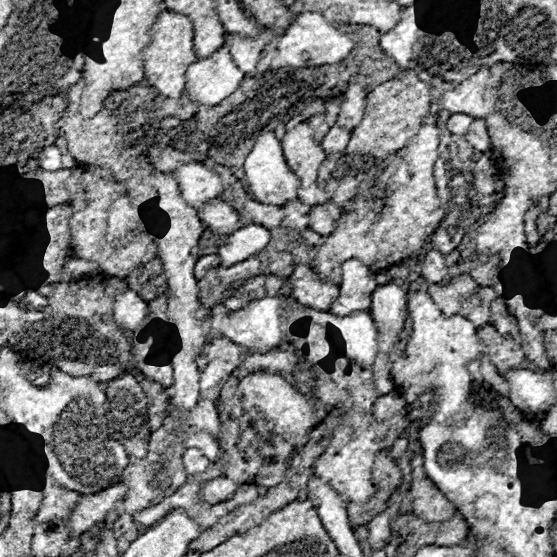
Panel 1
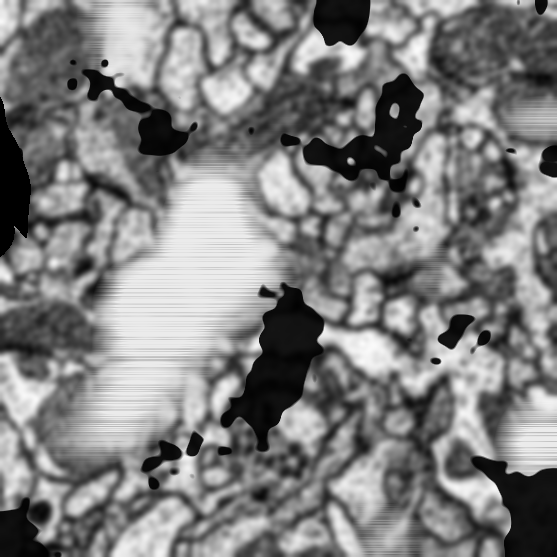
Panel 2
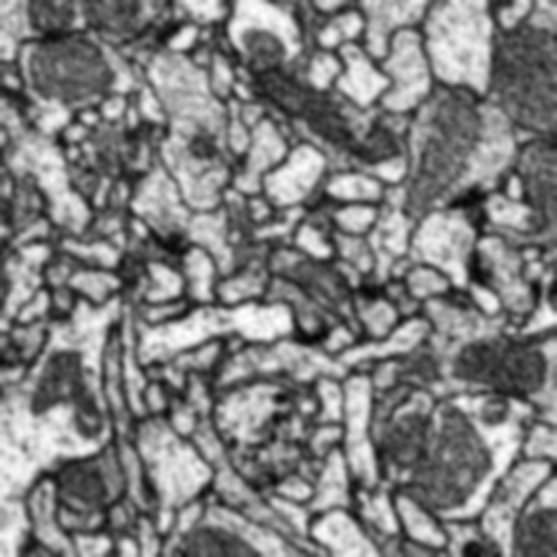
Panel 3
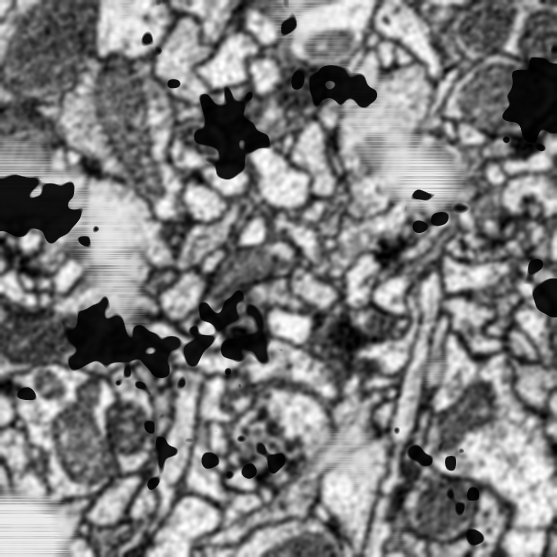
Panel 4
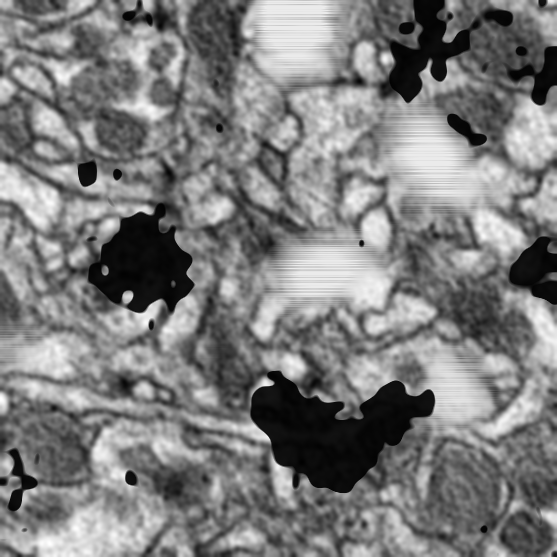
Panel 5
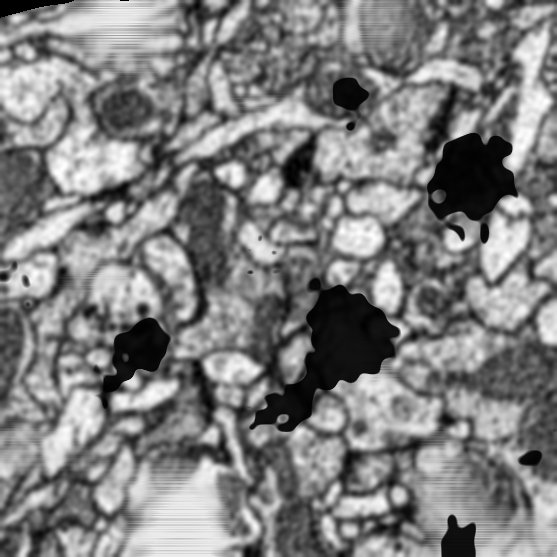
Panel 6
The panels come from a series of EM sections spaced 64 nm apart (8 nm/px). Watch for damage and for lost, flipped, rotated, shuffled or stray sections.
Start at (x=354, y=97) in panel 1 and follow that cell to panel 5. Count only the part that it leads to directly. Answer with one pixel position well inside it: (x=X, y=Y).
(x=495, y=363)

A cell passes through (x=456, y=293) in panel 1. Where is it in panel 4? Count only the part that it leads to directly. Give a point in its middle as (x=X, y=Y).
(x=475, y=317)

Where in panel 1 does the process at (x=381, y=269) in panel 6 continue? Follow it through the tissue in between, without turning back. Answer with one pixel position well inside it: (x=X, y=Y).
(x=198, y=185)

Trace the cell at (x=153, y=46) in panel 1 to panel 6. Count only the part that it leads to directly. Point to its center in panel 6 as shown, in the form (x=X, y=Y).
(x=506, y=306)

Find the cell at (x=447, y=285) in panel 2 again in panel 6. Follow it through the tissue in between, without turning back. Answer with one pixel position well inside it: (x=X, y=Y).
(x=222, y=99)

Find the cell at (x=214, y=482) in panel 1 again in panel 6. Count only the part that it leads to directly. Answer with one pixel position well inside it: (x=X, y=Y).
(x=99, y=359)

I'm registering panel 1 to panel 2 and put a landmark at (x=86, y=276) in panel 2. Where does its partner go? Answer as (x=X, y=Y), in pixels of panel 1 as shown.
(x=76, y=263)

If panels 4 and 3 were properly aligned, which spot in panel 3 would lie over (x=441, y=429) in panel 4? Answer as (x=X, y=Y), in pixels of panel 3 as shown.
(x=97, y=407)

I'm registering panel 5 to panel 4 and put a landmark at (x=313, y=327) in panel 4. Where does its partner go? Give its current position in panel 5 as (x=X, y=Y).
(x=230, y=315)

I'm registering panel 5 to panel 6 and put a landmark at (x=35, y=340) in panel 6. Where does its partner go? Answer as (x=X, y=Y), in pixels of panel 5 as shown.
(x=26, y=296)

